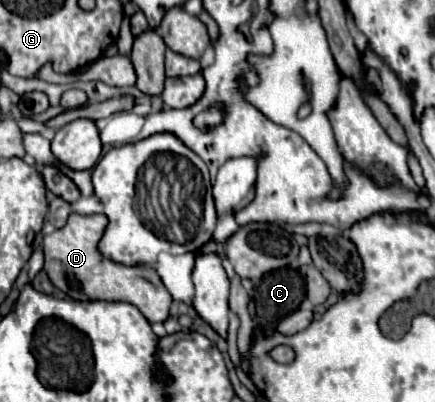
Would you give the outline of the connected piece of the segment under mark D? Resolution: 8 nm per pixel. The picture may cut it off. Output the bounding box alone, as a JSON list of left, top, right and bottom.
[44,213,172,323]

